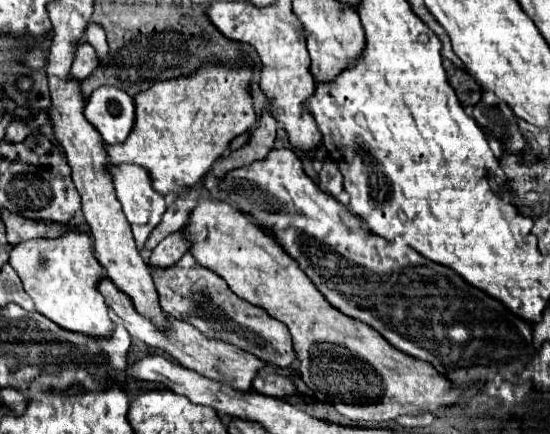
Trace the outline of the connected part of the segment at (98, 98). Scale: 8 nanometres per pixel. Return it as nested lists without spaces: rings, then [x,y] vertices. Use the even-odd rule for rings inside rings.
[[[100,86],[90,94],[84,114],[106,144],[118,144],[132,130],[134,100],[120,88]]]

